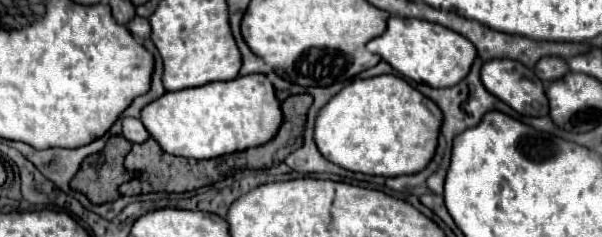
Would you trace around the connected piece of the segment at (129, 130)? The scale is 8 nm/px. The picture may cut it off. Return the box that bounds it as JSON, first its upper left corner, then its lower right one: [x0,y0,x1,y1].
[122,118,150,142]

